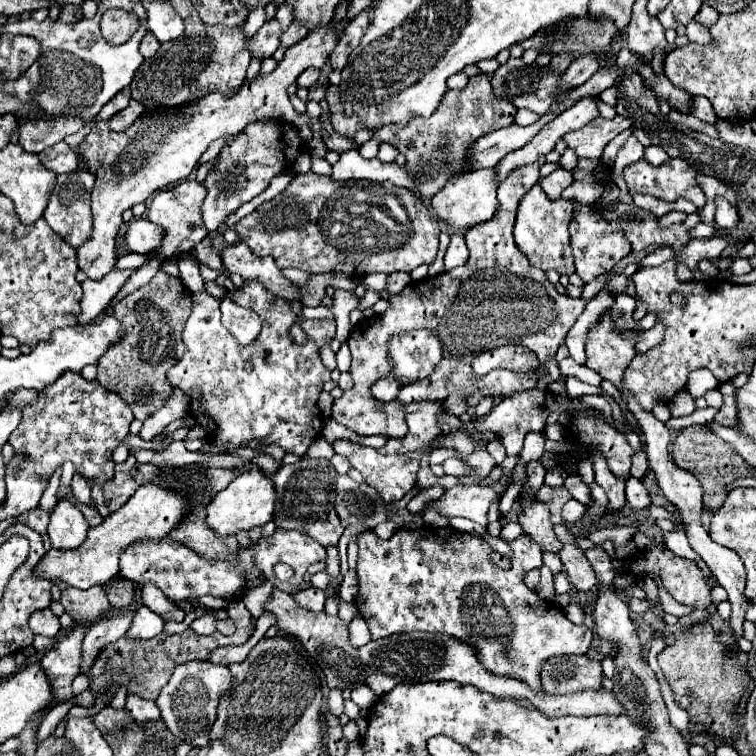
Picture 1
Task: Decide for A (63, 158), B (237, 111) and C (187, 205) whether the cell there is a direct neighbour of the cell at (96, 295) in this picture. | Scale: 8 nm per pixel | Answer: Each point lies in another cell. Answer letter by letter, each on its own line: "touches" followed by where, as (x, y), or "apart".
A: apart
B: touches (99, 278)
C: touches (119, 290)

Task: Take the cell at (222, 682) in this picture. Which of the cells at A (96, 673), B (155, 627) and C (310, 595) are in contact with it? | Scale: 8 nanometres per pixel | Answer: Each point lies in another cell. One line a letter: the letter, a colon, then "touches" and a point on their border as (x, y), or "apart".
A: touches (174, 669)
B: apart
C: apart

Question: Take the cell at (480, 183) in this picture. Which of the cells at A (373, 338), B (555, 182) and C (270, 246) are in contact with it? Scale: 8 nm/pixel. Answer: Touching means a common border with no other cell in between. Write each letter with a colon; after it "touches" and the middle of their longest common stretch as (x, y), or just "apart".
A: touches (493, 214)
B: apart
C: touches (434, 214)

